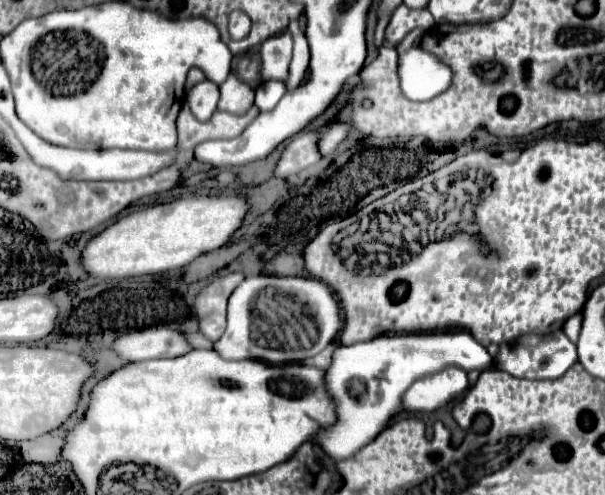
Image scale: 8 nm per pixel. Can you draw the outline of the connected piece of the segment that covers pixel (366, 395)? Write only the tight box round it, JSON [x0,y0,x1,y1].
[314,331,492,461]

